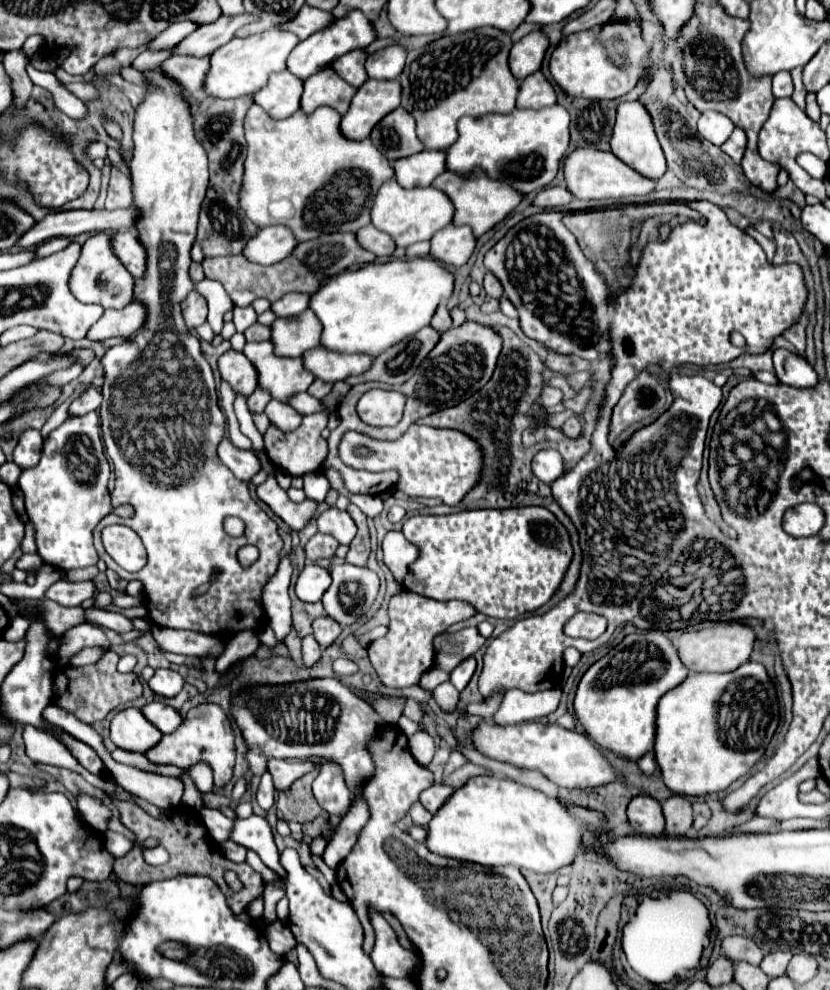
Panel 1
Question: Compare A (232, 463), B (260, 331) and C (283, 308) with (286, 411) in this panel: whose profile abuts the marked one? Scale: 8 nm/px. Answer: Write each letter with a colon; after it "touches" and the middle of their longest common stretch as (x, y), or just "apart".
A: apart
B: apart
C: apart

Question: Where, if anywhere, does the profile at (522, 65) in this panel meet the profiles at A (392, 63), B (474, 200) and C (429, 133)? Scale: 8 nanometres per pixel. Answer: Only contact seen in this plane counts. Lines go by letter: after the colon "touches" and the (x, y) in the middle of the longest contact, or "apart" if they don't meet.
A: apart
B: apart
C: touches (508, 65)

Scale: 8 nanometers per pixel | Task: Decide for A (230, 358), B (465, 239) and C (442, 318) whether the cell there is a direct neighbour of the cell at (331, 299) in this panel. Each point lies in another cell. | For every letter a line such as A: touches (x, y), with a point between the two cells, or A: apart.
A: apart
B: touches (437, 261)
C: touches (435, 311)

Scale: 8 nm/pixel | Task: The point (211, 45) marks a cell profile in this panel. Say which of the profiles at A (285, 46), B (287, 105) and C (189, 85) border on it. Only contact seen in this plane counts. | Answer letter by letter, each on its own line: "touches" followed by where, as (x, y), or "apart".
A: touches (221, 45)
B: apart
C: touches (190, 57)

